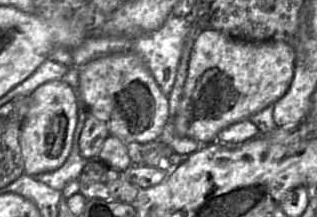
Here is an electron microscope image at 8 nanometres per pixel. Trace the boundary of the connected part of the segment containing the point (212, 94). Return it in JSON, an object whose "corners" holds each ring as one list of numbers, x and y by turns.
{"corners":[[211,28,199,30,190,52,184,89,174,119,176,133,202,145,216,141,218,133,224,128,249,119,282,98,292,82,294,67,295,53,289,41,249,41,232,38]]}

